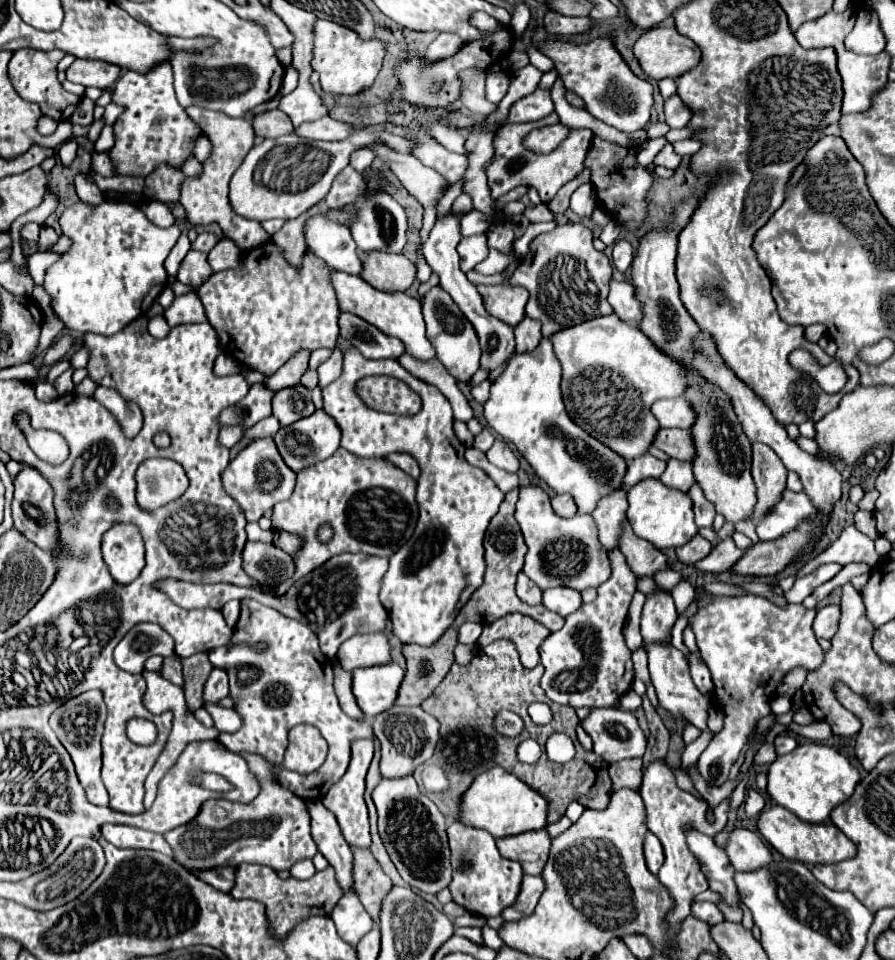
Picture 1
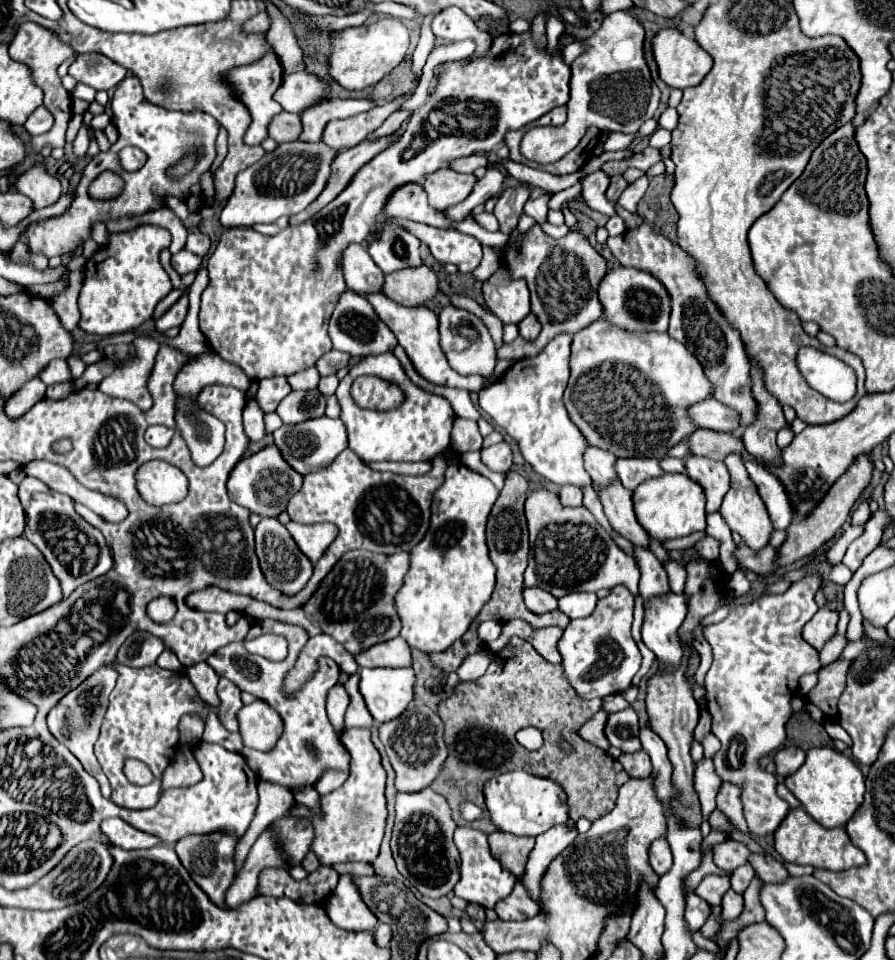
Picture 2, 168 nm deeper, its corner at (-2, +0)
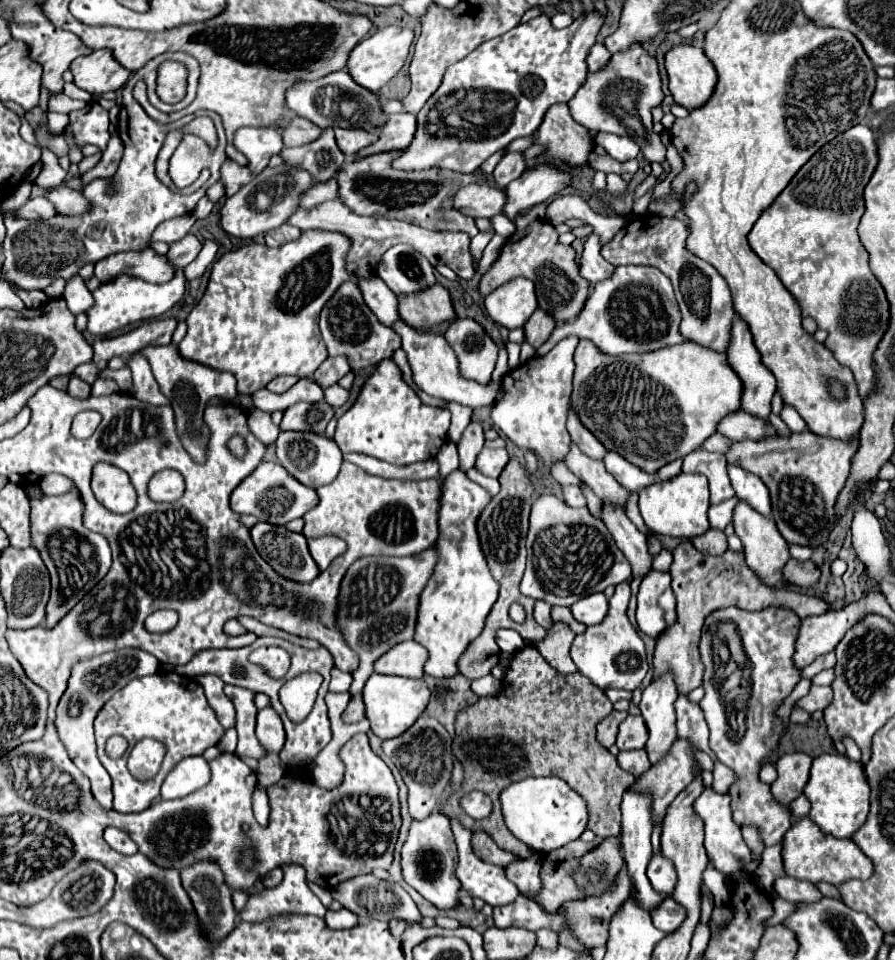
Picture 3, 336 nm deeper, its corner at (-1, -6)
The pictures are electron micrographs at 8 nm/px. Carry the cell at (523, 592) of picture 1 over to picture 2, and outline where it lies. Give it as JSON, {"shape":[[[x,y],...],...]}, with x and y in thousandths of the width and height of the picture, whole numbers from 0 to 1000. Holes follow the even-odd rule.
{"shape":[[[601,611],[585,614],[585,628],[588,628],[588,632],[590,632],[594,639],[599,639],[599,641],[615,639],[615,636],[623,634],[621,622],[617,622],[615,618],[610,618],[608,614],[601,614]]]}

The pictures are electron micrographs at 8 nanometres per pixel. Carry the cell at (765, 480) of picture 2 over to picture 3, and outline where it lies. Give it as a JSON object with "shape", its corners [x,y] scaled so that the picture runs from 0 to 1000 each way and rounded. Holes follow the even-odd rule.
{"shape":[[[815,484],[815,499],[817,499],[817,505],[819,505],[826,520],[832,520],[850,536],[861,539],[859,511],[857,511],[855,503],[846,495],[841,495],[841,493],[837,493],[837,491],[828,489],[828,486]]]}

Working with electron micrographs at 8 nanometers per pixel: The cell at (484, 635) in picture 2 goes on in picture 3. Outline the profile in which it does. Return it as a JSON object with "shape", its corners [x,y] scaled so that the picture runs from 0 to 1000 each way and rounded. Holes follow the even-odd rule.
{"shape":[[[558,655],[553,668],[555,668],[558,676],[566,678],[566,680],[575,680],[584,674],[584,664],[575,655]]]}

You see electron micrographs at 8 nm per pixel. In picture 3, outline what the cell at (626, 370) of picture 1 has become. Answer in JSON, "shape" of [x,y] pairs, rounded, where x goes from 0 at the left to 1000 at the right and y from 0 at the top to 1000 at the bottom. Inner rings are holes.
{"shape":[[[649,353],[642,366],[642,395],[638,409],[640,428],[676,464],[676,468],[692,472],[696,478],[723,493],[734,493],[741,484],[783,466],[783,461],[799,451],[803,436],[826,428],[826,416],[828,395],[812,378],[812,372],[772,355],[741,361],[736,366],[687,372],[669,366],[658,353]]]}

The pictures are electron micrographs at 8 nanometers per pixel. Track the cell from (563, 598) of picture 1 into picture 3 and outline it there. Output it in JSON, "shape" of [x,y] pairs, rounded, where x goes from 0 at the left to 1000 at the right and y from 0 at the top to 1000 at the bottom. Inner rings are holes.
{"shape":[[[669,618],[658,620],[656,624],[647,624],[647,628],[638,630],[638,639],[651,651],[667,651],[678,641],[678,622]]]}

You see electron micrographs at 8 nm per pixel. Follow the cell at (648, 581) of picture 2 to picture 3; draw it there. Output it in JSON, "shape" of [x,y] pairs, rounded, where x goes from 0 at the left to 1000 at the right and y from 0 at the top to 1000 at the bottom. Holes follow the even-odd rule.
{"shape":[[[674,526],[674,543],[683,553],[689,570],[703,582],[707,601],[718,603],[730,593],[730,580],[723,574],[723,559],[712,553],[703,539],[692,530]]]}

